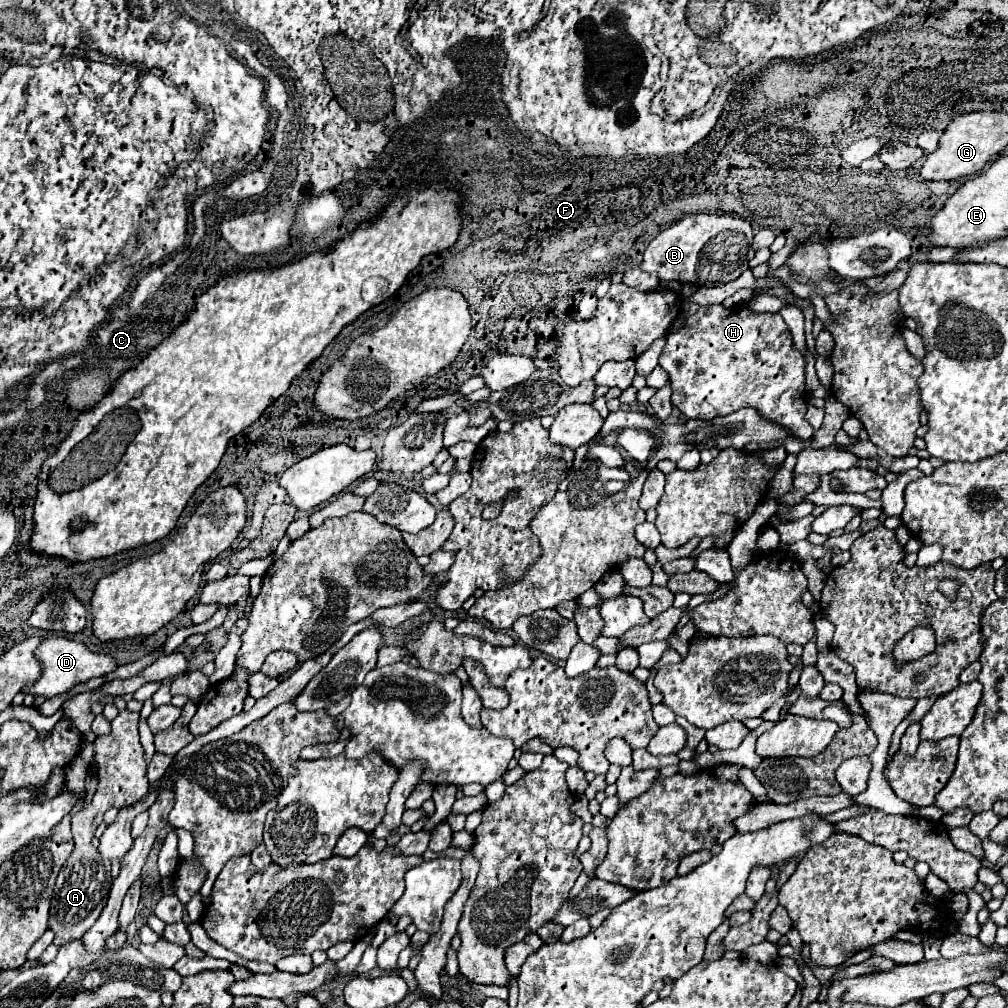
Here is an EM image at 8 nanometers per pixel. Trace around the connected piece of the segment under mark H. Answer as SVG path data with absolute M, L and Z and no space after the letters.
M686 303L684 309L682 309L682 317L686 317L686 323L668 333L666 337L666 345L660 353L660 367L668 373L670 377L670 385L674 389L672 393L672 405L676 409L680 409L680 413L686 417L686 419L702 419L702 421L710 421L714 417L724 417L724 415L730 415L742 407L754 407L766 421L776 421L776 425L784 425L784 429L796 433L798 439L810 439L814 435L814 429L810 427L810 423L806 421L806 385L804 385L804 355L794 349L794 343L790 343L790 333L784 325L784 319L778 315L778 313L754 313L754 311L746 311L746 307L724 307L724 305L708 305L708 307L698 307L696 303Z

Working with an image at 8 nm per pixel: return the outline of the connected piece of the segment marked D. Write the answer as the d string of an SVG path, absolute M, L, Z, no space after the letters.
M58 635L42 639L40 647L36 647L36 661L40 661L42 675L40 675L38 681L24 687L24 693L30 693L34 697L46 697L46 699L50 699L54 695L60 695L60 693L66 693L74 685L84 683L88 679L104 677L106 673L116 669L116 659L114 657L92 653L92 651L86 649L84 643L68 639L68 637L58 637Z

